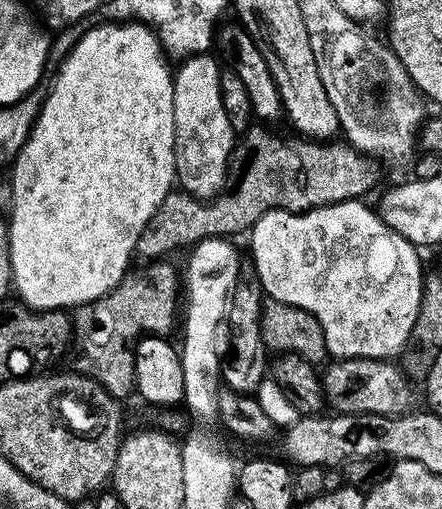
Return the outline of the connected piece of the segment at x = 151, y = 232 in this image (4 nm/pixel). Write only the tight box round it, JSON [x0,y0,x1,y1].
[136,125,375,260]

